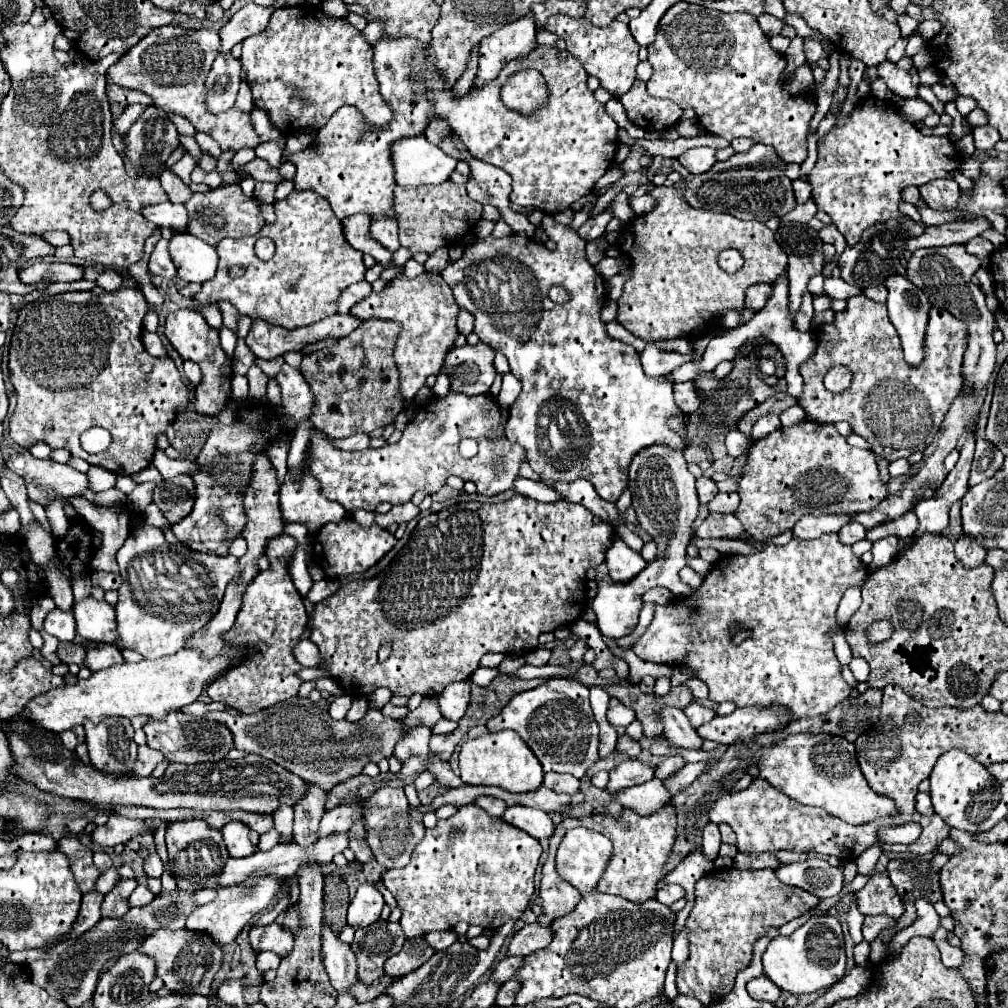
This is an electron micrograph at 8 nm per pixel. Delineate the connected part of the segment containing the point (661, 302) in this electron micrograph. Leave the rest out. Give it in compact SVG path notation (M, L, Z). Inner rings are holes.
M656 187L650 195L658 199L658 205L648 215L638 215L624 223L620 229L620 249L630 259L632 279L624 285L624 293L618 299L616 321L624 325L632 335L644 341L668 341L668 339L694 339L726 309L744 309L744 293L756 283L774 283L786 269L786 253L774 239L774 233L760 221L740 221L728 213L700 211L688 207L682 199L682 191L674 187ZM724 249L738 249L744 255L744 267L738 273L726 273L718 267L716 255Z

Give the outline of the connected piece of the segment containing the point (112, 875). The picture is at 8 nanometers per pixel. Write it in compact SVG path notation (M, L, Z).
M112 867L112 869L108 869L106 873L102 873L100 877L98 877L98 881L96 881L96 891L98 893L102 893L102 895L106 895L110 889L112 889L112 885L116 885L116 881L118 881L118 869L116 867Z

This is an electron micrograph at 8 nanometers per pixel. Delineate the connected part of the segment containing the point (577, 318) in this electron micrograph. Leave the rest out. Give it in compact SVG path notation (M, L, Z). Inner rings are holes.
M545 214L541 225L557 245L554 251L514 233L502 239L490 235L468 245L464 257L450 263L440 275L450 285L456 303L476 317L474 333L480 341L500 351L508 359L512 375L522 383L522 391L510 407L506 437L526 449L530 467L544 483L588 479L602 499L616 503L628 485L628 463L636 451L654 443L684 449L682 437L668 427L668 419L682 415L682 411L674 401L672 383L666 377L646 377L638 353L606 335L606 325L600 319L606 289L600 277L600 291L596 291L598 273L586 259L586 241L580 239L578 231L557 223L552 215ZM552 285L562 285L574 293L574 299L564 305L552 303L548 297Z

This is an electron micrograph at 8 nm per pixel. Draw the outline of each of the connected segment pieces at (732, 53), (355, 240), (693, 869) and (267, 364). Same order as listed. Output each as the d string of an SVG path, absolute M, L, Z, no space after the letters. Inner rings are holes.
M680 1L672 5L660 19L656 41L650 45L650 65L654 67L654 75L646 83L648 93L660 99L670 99L682 109L692 107L698 123L708 133L728 141L736 137L748 137L754 139L754 143L774 147L776 155L784 163L804 163L808 155L806 135L810 129L810 119L816 113L816 101L810 99L810 95L804 95L804 103L800 103L798 95L792 95L784 89L782 73L786 69L786 57L770 47L768 35L762 33L754 15L708 11L706 7Z
M352 215L352 217L344 219L342 221L344 237L354 249L372 255L376 259L376 263L392 265L392 251L384 251L384 247L380 247L380 243L376 243L370 237L370 231L368 231L370 221L372 219L368 219L368 215Z
M698 851L698 853L688 855L688 859L684 859L684 865L680 865L680 867L676 867L672 873L668 873L668 875L660 881L658 887L668 885L668 883L678 883L678 885L682 885L682 887L686 889L686 897L688 897L688 903L686 903L684 911L690 913L690 911L692 911L694 885L696 885L698 879L702 879L702 877L704 877L706 873L710 873L712 869L714 869L714 863L708 861L702 851Z
M280 357L280 359L272 359L272 361L260 361L260 359L256 359L256 365L268 375L268 377L276 377L278 375L278 371L280 371L280 367L282 367L282 363L284 363L284 359Z

